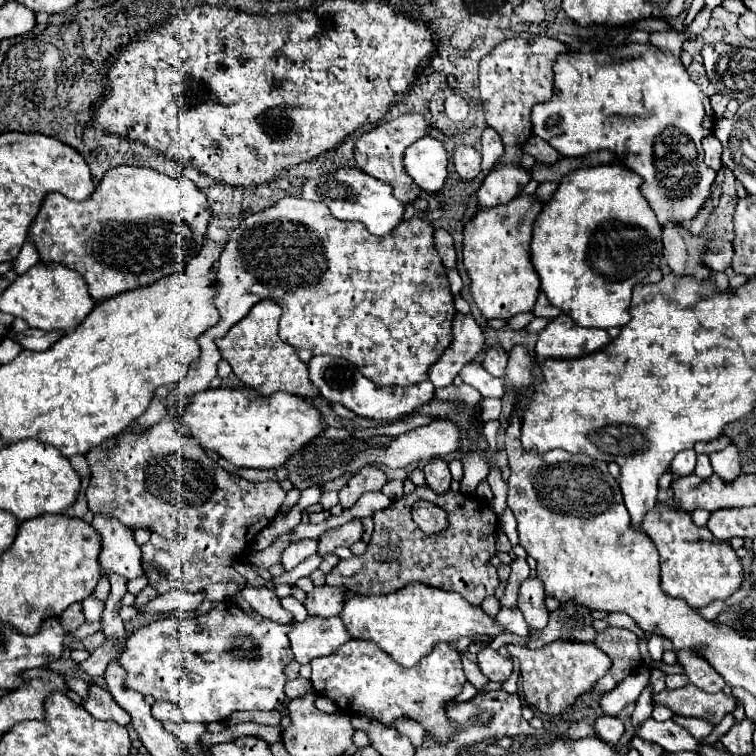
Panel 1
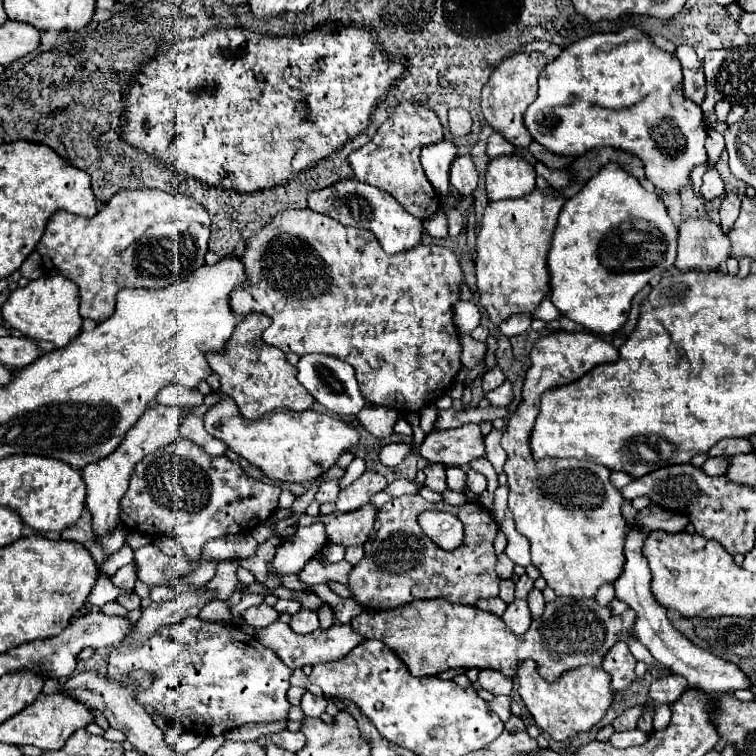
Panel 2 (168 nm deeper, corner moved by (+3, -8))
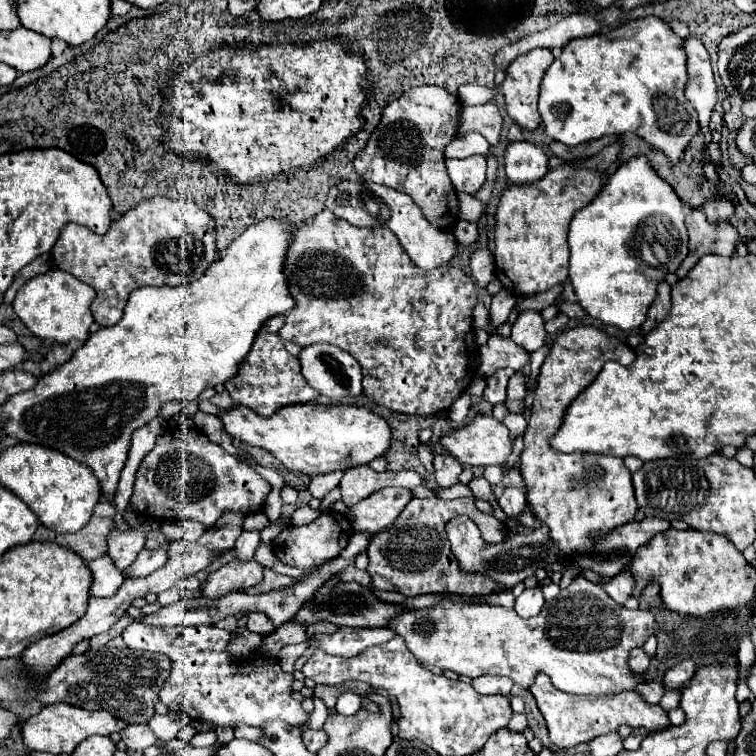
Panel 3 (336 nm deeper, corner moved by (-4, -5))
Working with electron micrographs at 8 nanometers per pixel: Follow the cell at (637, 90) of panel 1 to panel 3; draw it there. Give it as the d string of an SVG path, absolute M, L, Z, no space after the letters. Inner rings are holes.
M653 15L623 23L609 33L571 39L563 47L563 53L545 71L545 77L541 81L539 113L547 135L569 147L587 143L603 135L615 133L615 127L619 127L619 111L623 111L623 131L637 133L653 147L667 153L673 161L681 157L691 137L699 131L697 113L685 97L685 85L689 75L683 43L685 41L675 35L663 19Z

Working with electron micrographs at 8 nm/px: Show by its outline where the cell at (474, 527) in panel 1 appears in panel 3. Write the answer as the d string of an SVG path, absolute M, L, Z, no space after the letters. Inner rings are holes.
M439 497L413 499L401 511L399 519L395 519L391 527L373 535L367 547L367 555L369 555L367 571L373 579L371 585L381 591L399 591L407 597L417 597L423 593L439 593L439 591L449 591L459 595L489 595L493 591L495 593L505 591L501 585L483 579L481 575L469 575L459 571L445 535L445 525L459 515L465 515L473 523L477 523L481 537L487 543L499 543L509 533L503 521L481 513L475 507L475 499L453 499L453 501L443 501Z

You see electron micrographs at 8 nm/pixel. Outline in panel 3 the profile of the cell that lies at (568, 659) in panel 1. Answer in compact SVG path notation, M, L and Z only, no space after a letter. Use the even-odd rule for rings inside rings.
M543 673L537 675L537 679L529 691L533 693L537 707L545 717L545 723L549 729L549 739L561 749L575 747L579 743L587 743L599 735L607 735L611 731L617 731L621 725L629 725L631 729L645 729L649 733L671 727L667 711L663 711L659 705L645 703L641 699L641 695L635 691L627 691L623 695L605 695L599 699L591 699L587 695L575 697L575 695L567 695L567 693L561 693L559 689L555 689L551 679Z

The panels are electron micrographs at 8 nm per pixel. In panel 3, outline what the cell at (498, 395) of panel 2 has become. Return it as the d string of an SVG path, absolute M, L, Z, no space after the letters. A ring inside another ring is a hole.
M513 373L513 377L509 379L509 387L507 387L507 399L523 399L525 397L525 377L523 373Z

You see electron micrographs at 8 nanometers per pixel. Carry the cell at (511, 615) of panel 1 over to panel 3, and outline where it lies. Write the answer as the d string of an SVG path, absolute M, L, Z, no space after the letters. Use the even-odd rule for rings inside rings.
M539 587L525 589L525 591L517 597L517 601L515 601L515 611L517 611L519 617L529 619L529 617L539 615L543 603L545 603L545 599L543 599L543 593L541 593Z

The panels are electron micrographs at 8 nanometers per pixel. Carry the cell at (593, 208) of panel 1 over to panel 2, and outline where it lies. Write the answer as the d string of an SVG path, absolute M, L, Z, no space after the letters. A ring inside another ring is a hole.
M606 164L596 176L592 176L584 188L568 198L560 210L560 216L558 216L558 224L554 228L554 236L552 236L552 242L550 242L550 250L548 250L548 256L546 256L546 266L548 266L548 272L550 272L550 300L552 304L570 320L574 320L576 324L582 324L584 328L588 328L590 332L594 334L600 334L600 336L608 336L608 334L614 334L618 332L626 320L628 320L628 310L630 310L630 302L634 298L634 294L638 290L642 290L650 278L654 278L656 274L662 274L664 270L668 270L670 266L674 266L674 260L676 260L676 236L678 236L678 230L672 226L672 220L662 204L662 200L658 198L658 194L650 194L648 190L644 190L640 186L640 182L630 176L628 172L624 172L618 164Z

